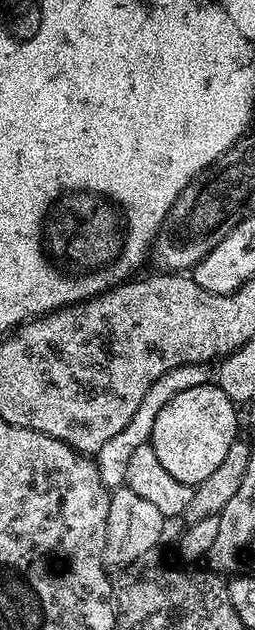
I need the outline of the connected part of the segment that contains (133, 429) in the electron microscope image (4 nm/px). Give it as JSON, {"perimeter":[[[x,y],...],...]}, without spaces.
{"perimeter":[[[199,364],[172,368],[164,376],[160,376],[160,380],[151,384],[148,392],[144,392],[144,400],[140,400],[140,408],[136,408],[132,420],[128,420],[128,424],[123,430],[116,432],[116,436],[112,436],[112,440],[108,440],[108,444],[104,444],[104,448],[98,450],[96,461],[100,480],[104,480],[104,484],[111,488],[125,487],[128,476],[128,459],[132,456],[132,452],[136,452],[136,448],[149,443],[152,436],[152,424],[156,424],[156,416],[160,416],[160,410],[164,408],[164,404],[168,404],[168,400],[172,400],[172,396],[180,396],[180,392],[184,392],[184,388],[205,386],[211,381],[211,378],[211,367]]]}

